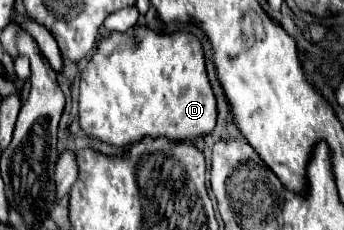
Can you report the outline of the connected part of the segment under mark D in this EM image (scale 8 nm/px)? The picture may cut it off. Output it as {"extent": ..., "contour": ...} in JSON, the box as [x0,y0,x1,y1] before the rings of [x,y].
{"extent":[78,25,216,145],"contour":[[[134,25],[126,31],[112,31],[106,39],[100,41],[96,53],[88,59],[84,71],[82,71],[82,79],[80,79],[80,109],[78,109],[78,119],[80,119],[80,127],[82,131],[88,135],[88,137],[94,137],[94,139],[100,139],[104,143],[110,143],[110,145],[132,145],[136,141],[142,141],[144,137],[166,137],[168,141],[194,141],[196,137],[202,137],[202,135],[208,135],[214,125],[216,125],[216,97],[212,93],[212,87],[210,87],[210,81],[208,81],[208,75],[206,75],[206,65],[204,65],[204,53],[202,53],[202,45],[200,41],[190,35],[190,33],[158,33],[158,31],[152,31],[148,27],[140,27],[140,25]]]}

